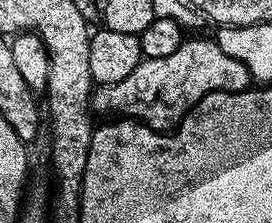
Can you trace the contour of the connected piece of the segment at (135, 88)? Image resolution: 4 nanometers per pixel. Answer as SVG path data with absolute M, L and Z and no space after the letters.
M189 37L168 57L142 58L141 63L123 77L123 81L106 87L98 86L91 96L91 107L98 116L124 117L165 133L176 127L203 97L216 91L247 91L250 87L247 65L225 53L212 38Z

